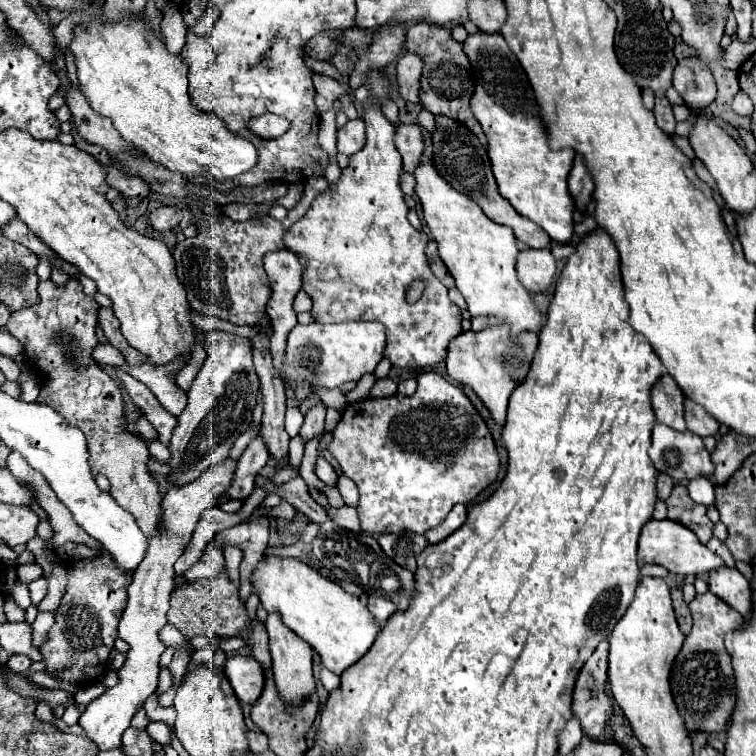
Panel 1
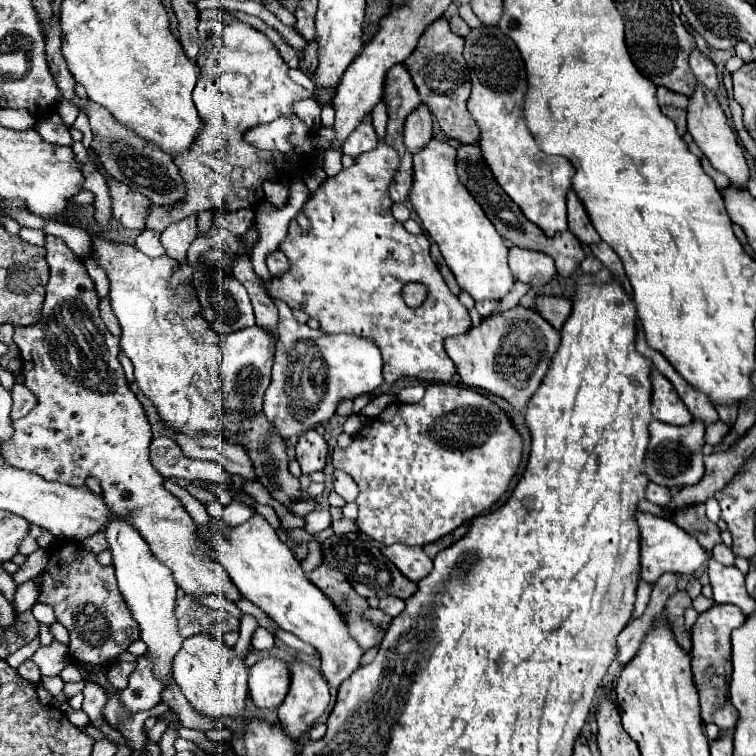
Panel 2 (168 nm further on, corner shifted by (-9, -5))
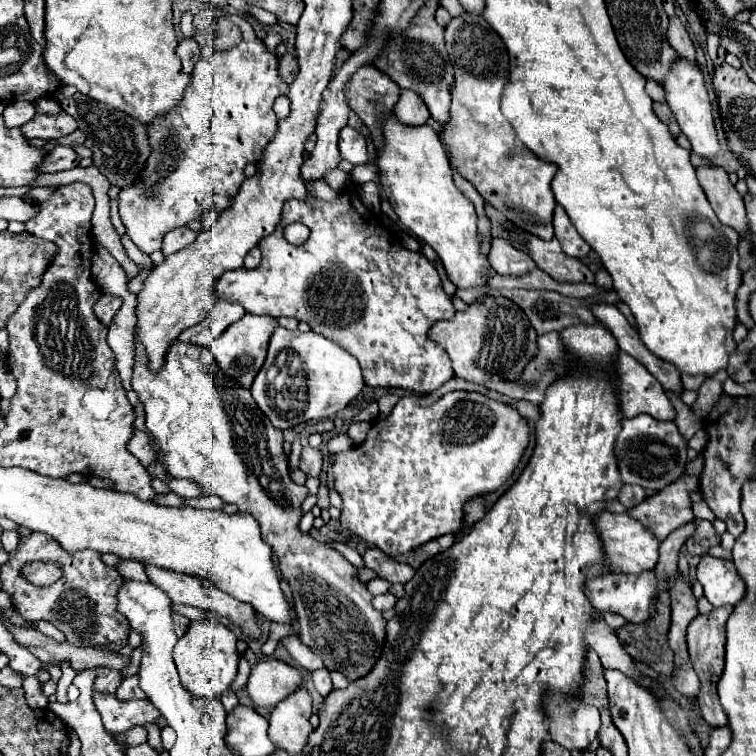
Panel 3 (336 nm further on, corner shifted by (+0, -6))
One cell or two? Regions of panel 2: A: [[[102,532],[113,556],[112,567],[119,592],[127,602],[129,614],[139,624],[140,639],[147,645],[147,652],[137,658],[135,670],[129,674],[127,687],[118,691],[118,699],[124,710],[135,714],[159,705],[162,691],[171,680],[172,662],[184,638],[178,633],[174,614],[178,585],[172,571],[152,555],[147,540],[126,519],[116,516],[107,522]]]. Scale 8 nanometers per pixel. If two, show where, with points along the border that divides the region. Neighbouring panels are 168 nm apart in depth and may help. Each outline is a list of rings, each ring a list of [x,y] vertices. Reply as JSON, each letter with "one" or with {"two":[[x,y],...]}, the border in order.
{"A":{"two":[[147,651],[148,657],[152,662],[152,672],[165,684]]}}

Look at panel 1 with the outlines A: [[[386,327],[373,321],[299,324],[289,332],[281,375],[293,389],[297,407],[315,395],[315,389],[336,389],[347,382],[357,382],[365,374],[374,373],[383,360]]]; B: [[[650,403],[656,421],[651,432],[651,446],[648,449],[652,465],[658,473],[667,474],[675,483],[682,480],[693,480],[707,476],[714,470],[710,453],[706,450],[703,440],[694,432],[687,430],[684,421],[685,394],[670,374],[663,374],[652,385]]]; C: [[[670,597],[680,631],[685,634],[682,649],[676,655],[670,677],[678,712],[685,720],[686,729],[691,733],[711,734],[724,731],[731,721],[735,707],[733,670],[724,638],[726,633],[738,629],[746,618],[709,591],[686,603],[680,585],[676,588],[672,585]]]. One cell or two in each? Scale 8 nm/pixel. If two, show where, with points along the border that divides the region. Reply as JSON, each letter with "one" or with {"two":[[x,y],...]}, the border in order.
{"A":"one","B":{"two":[[656,421],[665,423],[679,431],[686,429]]},"C":{"two":[[689,603],[691,628],[685,635]]}}

